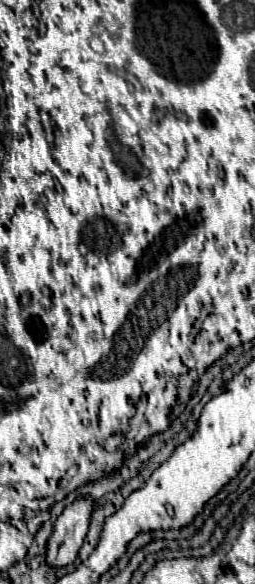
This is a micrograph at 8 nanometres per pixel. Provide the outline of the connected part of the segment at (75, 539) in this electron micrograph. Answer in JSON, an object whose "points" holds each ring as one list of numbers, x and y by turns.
{"points":[[78,498,64,508,54,522,54,532,48,540,48,564,66,566,76,560,76,554,86,538,94,502,90,498]]}

